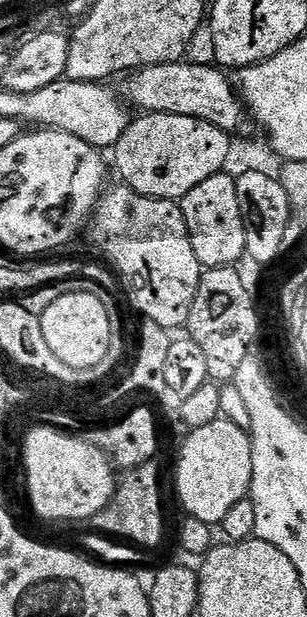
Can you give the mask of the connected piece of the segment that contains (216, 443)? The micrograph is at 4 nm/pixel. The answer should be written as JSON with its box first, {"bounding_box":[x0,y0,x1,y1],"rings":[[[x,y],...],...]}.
{"bounding_box":[176,418,252,526],"rings":[[[223,418],[201,428],[193,428],[187,435],[180,448],[180,461],[176,464],[176,492],[180,495],[180,504],[189,517],[211,526],[219,525],[226,514],[230,514],[230,510],[249,495],[252,487],[252,437],[234,422]]]}

